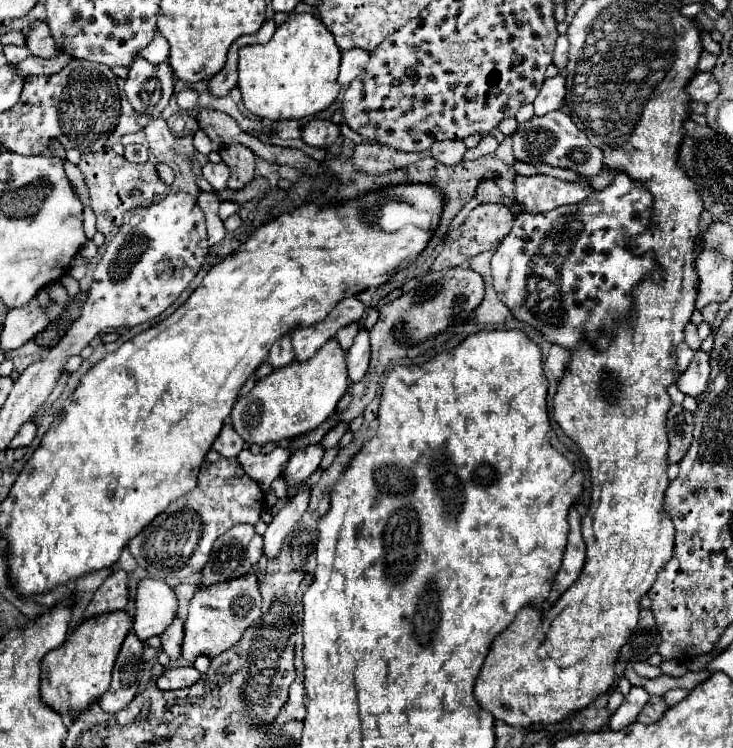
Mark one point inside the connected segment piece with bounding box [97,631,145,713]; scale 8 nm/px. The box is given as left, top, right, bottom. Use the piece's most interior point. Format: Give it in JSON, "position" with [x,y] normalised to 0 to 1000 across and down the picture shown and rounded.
{"position":[175,897]}

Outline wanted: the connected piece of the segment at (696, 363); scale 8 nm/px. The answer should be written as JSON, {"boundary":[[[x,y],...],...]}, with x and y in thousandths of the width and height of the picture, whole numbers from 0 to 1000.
{"boundary":[[[948,469],[948,477],[935,499],[926,501],[924,517],[929,525],[940,531],[954,531],[962,525],[967,512],[967,472],[962,469]]]}

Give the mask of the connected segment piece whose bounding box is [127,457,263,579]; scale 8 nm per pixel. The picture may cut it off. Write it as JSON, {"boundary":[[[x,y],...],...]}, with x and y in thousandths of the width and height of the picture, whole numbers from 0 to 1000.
{"boundary":[[[302,611],[293,619],[277,616],[269,651],[231,672],[231,678],[214,689],[190,715],[184,715],[173,734],[184,745],[187,755],[203,763],[209,774],[261,771],[271,766],[288,742],[288,731],[296,718],[312,710],[323,699],[348,702],[359,683],[359,656],[334,630],[323,614]]]}

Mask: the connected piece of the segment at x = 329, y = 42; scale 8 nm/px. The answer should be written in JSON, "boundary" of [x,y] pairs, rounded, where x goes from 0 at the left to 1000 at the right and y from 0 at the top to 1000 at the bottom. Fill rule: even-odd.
{"boundary":[[[397,17],[392,28],[378,36],[372,52],[364,60],[340,60],[326,68],[326,122],[332,127],[332,138],[345,154],[367,162],[424,156],[452,143],[452,138],[460,132],[465,119],[460,111],[462,84],[465,66],[446,36],[424,17]]]}

